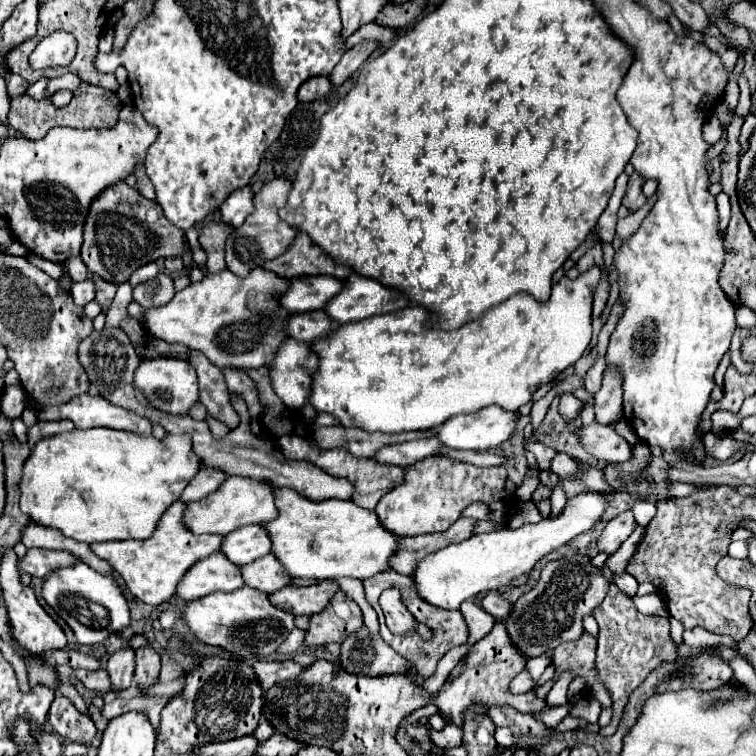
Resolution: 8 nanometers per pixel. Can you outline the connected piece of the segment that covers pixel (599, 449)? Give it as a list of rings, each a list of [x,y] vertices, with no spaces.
[[[594,422],[580,428],[578,436],[586,452],[602,462],[626,462],[630,458],[632,446],[620,434],[616,434],[614,426],[600,426]]]

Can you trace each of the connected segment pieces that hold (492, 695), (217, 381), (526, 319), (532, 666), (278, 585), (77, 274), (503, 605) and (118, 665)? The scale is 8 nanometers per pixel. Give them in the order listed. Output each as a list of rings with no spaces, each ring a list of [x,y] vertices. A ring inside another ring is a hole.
[[[496,622],[494,628],[482,638],[478,640],[468,658],[466,658],[466,666],[460,674],[460,678],[446,682],[442,686],[442,690],[436,696],[436,706],[442,714],[449,715],[453,724],[462,726],[462,714],[464,706],[470,706],[474,702],[482,702],[488,706],[510,706],[516,708],[518,712],[540,712],[542,708],[546,708],[546,704],[542,700],[536,698],[536,694],[512,694],[508,692],[510,682],[524,670],[528,658],[522,656],[522,652],[512,644],[506,626],[502,622]]]
[[[190,350],[188,362],[198,372],[200,382],[200,402],[206,406],[208,414],[216,420],[226,422],[230,428],[236,428],[240,424],[240,416],[234,412],[230,404],[230,396],[226,390],[226,382],[222,376],[222,370],[214,366],[202,352]]]
[[[590,268],[588,272],[580,274],[578,278],[570,280],[568,276],[562,276],[562,280],[558,284],[552,286],[552,296],[548,298],[548,302],[522,302],[522,294],[514,296],[508,304],[508,314],[510,318],[506,318],[506,302],[498,304],[498,308],[492,308],[490,312],[486,312],[480,320],[464,324],[458,330],[442,330],[442,328],[434,328],[428,324],[428,310],[422,306],[408,306],[404,310],[392,312],[392,314],[382,314],[382,316],[372,316],[372,318],[364,318],[358,322],[348,322],[348,324],[340,324],[332,330],[330,336],[312,342],[314,352],[320,356],[320,366],[318,372],[314,374],[314,382],[312,382],[312,396],[310,396],[310,404],[318,410],[318,412],[330,412],[334,414],[344,426],[356,426],[368,432],[388,432],[388,434],[396,434],[396,432],[408,432],[408,430],[430,430],[430,428],[438,428],[442,426],[446,420],[450,420],[452,416],[458,414],[472,414],[478,412],[490,404],[498,404],[506,410],[516,412],[520,406],[524,406],[526,402],[532,400],[532,394],[542,386],[552,382],[562,370],[566,370],[568,366],[572,366],[588,348],[590,344],[590,334],[592,334],[592,300],[594,300],[594,290],[598,288],[602,278],[602,268]]]
[[[540,656],[540,658],[534,658],[534,660],[530,660],[528,662],[528,672],[534,676],[534,680],[538,680],[540,676],[542,676],[542,672],[546,670],[546,666],[548,666],[550,662],[546,660],[546,656]]]
[[[268,554],[262,560],[254,560],[254,564],[242,566],[242,576],[246,586],[258,588],[268,594],[282,590],[292,580],[292,576],[284,570],[284,566],[278,562],[274,554]]]
[[[80,256],[66,260],[66,270],[68,270],[68,274],[70,274],[76,282],[80,282],[80,280],[86,280],[86,278],[88,278],[88,268],[86,268],[86,264],[82,262],[82,258],[80,258]]]
[[[494,590],[494,592],[486,592],[484,594],[482,608],[488,614],[492,614],[496,620],[506,620],[508,618],[508,612],[510,612],[510,602],[508,602],[508,598],[504,598],[502,594],[498,594]]]
[[[122,648],[116,650],[110,658],[108,658],[108,674],[112,680],[114,690],[124,690],[132,684],[132,676],[134,676],[134,650],[132,648]]]

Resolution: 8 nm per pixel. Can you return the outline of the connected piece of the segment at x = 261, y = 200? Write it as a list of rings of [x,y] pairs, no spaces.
[[[276,178],[266,182],[262,190],[254,196],[256,210],[252,212],[252,216],[246,218],[246,222],[240,228],[236,228],[234,234],[226,240],[226,266],[236,276],[246,276],[252,268],[262,266],[266,260],[274,260],[276,256],[282,256],[292,246],[294,238],[298,236],[298,230],[282,222],[278,216],[278,210],[288,200],[290,188],[292,188],[292,182],[286,178]]]

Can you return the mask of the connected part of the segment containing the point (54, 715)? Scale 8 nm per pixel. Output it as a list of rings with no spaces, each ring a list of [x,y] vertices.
[[[58,694],[50,706],[48,724],[54,728],[54,732],[58,732],[62,738],[70,742],[90,746],[90,742],[94,742],[96,738],[96,726],[92,718],[88,714],[78,712],[76,706],[62,694]]]

